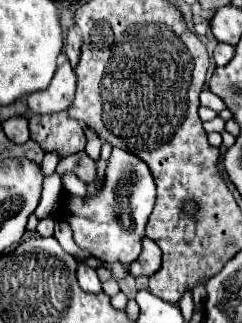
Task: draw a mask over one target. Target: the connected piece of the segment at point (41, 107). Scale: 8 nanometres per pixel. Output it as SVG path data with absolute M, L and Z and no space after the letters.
M62 63L48 85L42 93L32 93L28 95L28 111L34 115L48 115L48 113L58 113L66 111L70 103L74 101L74 91L76 91L76 73L70 67L70 63Z

